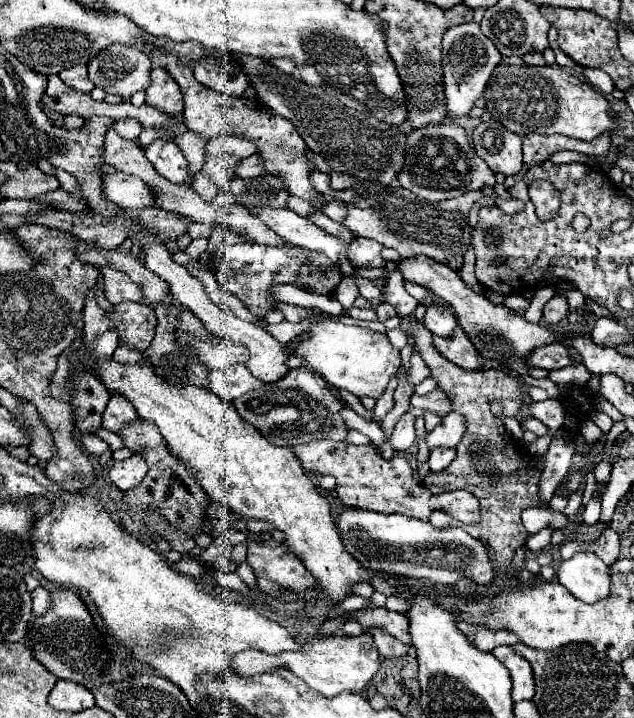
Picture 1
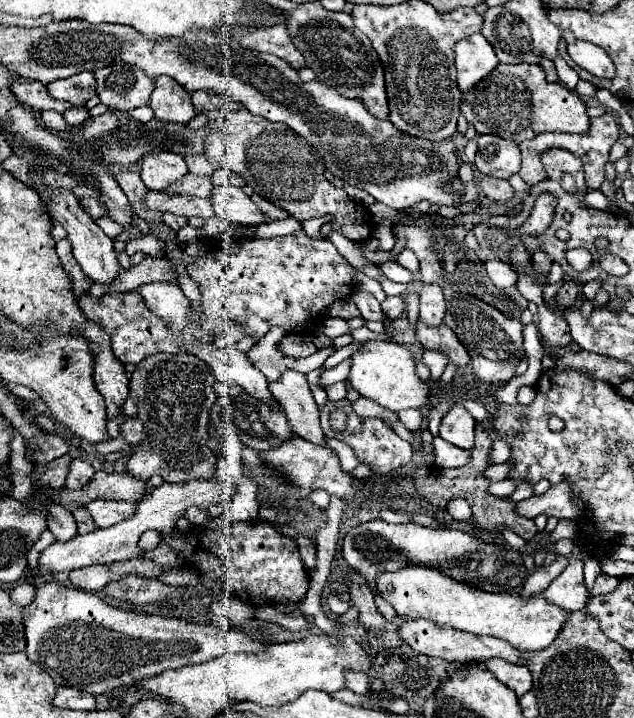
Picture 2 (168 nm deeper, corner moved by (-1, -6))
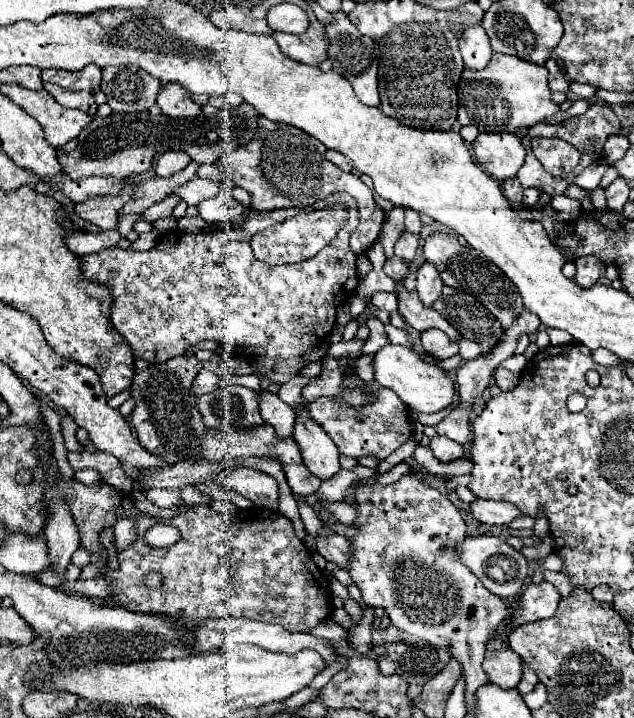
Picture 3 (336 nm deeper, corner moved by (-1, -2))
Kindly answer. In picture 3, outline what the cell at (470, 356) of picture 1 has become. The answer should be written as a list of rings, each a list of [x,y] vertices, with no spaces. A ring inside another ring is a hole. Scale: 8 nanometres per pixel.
[[[396,283],[398,293],[398,313],[406,319],[406,323],[416,329],[418,333],[424,333],[426,329],[440,329],[444,331],[452,341],[460,341],[462,335],[434,309],[422,307],[416,291],[406,291],[402,283]]]

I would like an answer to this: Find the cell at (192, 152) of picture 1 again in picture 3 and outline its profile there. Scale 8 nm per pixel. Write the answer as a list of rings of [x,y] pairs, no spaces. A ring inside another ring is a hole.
[[[222,193],[214,199],[204,199],[198,203],[198,215],[208,223],[222,223],[222,221],[234,221],[250,207],[238,203],[230,193]]]

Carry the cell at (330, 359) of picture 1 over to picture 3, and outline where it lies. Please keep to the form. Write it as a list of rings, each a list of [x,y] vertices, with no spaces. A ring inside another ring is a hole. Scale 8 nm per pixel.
[[[388,343],[374,355],[372,365],[374,365],[374,379],[382,387],[394,391],[402,399],[402,403],[406,403],[412,411],[436,413],[436,411],[446,409],[454,401],[456,389],[454,389],[452,379],[438,367],[426,365],[422,357],[410,347]]]

